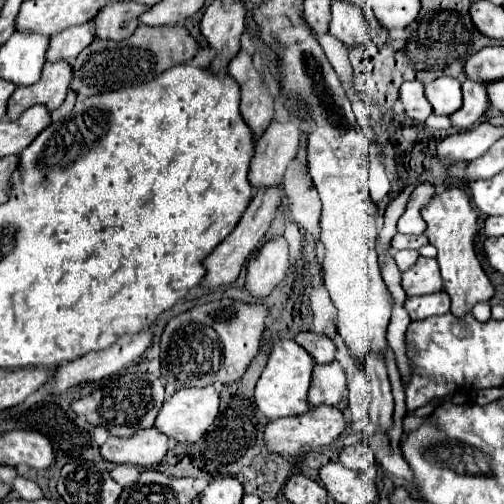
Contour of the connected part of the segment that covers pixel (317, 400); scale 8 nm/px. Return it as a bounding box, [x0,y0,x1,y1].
[309,361,345,407]

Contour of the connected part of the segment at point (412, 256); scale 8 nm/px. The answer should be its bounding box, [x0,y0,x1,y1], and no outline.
[395,251,419,271]

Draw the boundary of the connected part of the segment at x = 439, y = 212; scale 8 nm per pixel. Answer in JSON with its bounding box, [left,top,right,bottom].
[421,187,493,317]

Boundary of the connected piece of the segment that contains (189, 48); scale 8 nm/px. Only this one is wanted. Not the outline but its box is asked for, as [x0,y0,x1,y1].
[71,25,199,97]

